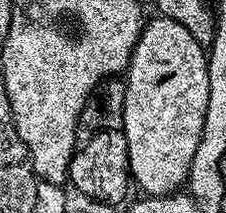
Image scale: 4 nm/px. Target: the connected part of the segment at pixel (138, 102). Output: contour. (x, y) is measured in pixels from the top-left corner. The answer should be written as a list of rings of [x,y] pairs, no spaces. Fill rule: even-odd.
[[[148,18],[143,24],[137,45],[131,54],[131,63],[125,72],[124,107],[121,130],[128,142],[129,175],[135,178],[144,196],[170,195],[187,183],[187,175],[193,165],[193,153],[203,136],[205,113],[209,109],[208,52],[181,25],[172,19]]]

